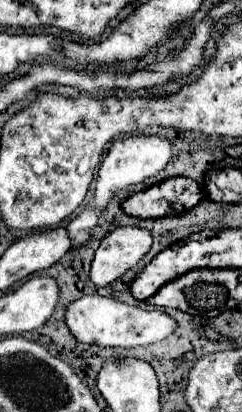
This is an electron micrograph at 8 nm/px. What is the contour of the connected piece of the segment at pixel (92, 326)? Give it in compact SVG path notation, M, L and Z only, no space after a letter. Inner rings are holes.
M99 294L95 296L83 296L77 302L73 302L65 310L65 322L71 330L71 334L85 344L97 344L97 346L121 346L121 348L133 348L133 346L147 346L161 342L169 338L177 330L177 322L165 314L163 310L143 310L139 306L123 304L115 298L103 298Z

